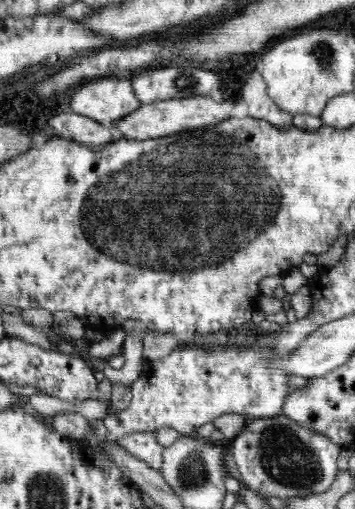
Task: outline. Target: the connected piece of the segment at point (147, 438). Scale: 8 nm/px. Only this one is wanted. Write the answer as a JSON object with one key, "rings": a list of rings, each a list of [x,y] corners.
{"rings":[[[133,431],[131,435],[115,439],[115,442],[148,467],[161,471],[165,447],[157,443],[156,431]]]}

